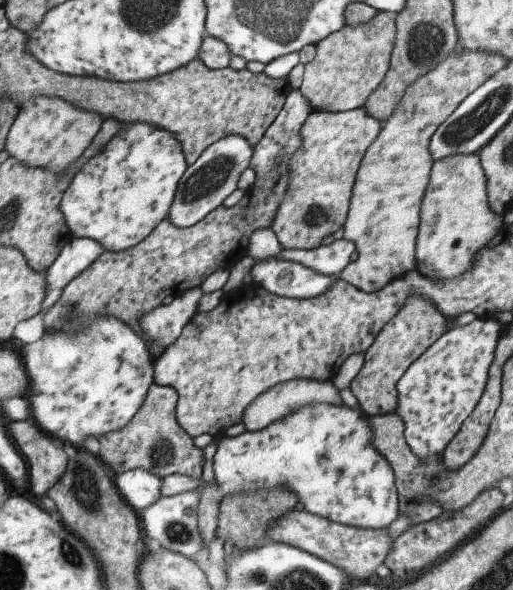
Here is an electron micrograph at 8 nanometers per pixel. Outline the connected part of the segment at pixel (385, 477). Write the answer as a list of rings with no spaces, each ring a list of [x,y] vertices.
[[[312,402],[260,431],[246,430],[232,437],[220,436],[220,441],[216,441],[218,450],[212,467],[221,496],[286,485],[288,491],[296,493],[298,506],[308,513],[347,526],[368,529],[388,527],[399,515],[399,497],[393,469],[372,442],[374,430],[370,428],[368,419],[369,415],[360,407]]]

